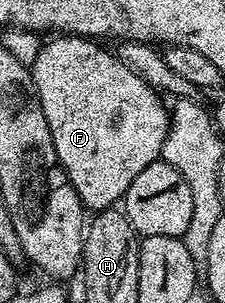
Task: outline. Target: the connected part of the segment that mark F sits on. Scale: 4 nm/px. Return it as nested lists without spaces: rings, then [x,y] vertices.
[[[58,35],[43,44],[32,66],[34,86],[48,119],[58,162],[80,195],[83,206],[90,211],[109,209],[125,198],[132,179],[161,158],[170,125],[170,113],[167,106],[162,106],[163,98],[157,89],[102,45],[105,44],[88,37]]]

